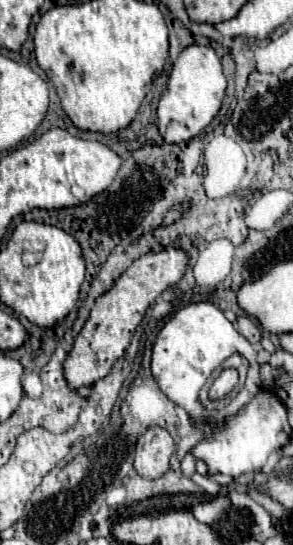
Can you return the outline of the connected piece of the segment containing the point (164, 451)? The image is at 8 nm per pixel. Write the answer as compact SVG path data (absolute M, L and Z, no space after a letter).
M158 426L148 428L136 442L134 468L144 478L158 478L168 470L168 460L174 454L172 436Z

